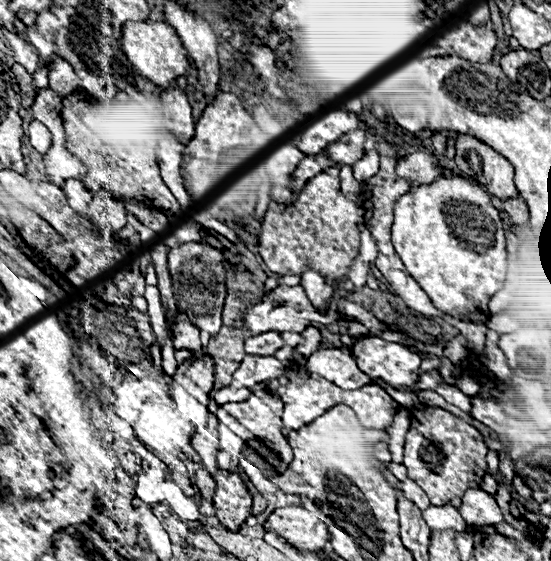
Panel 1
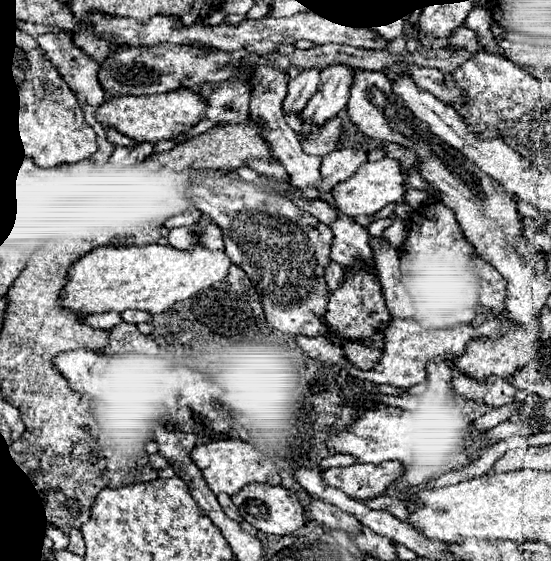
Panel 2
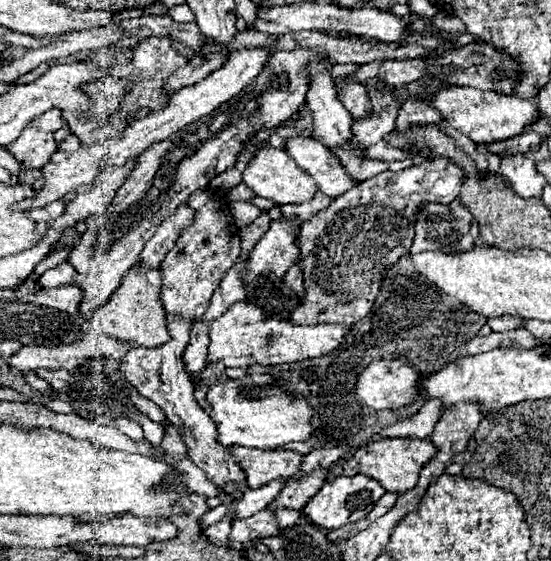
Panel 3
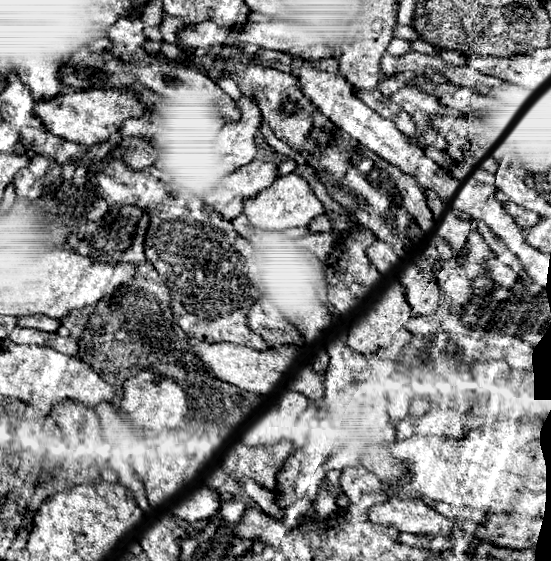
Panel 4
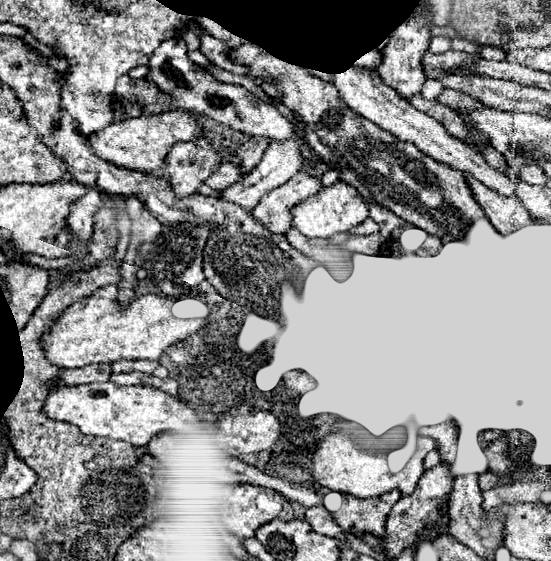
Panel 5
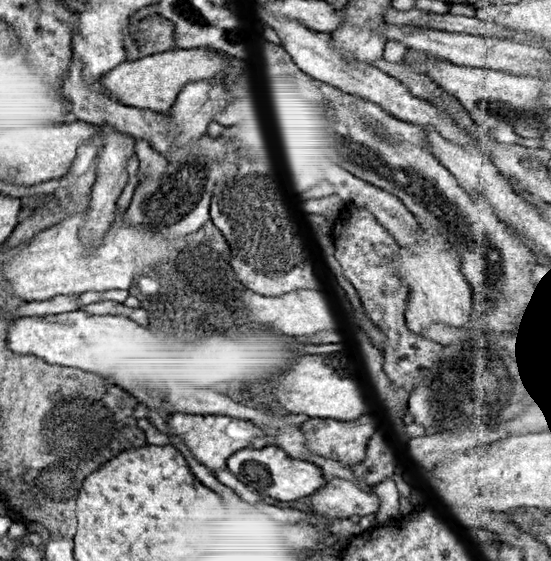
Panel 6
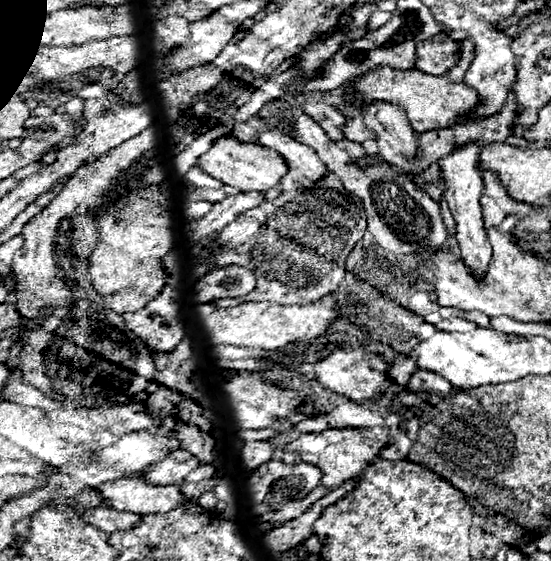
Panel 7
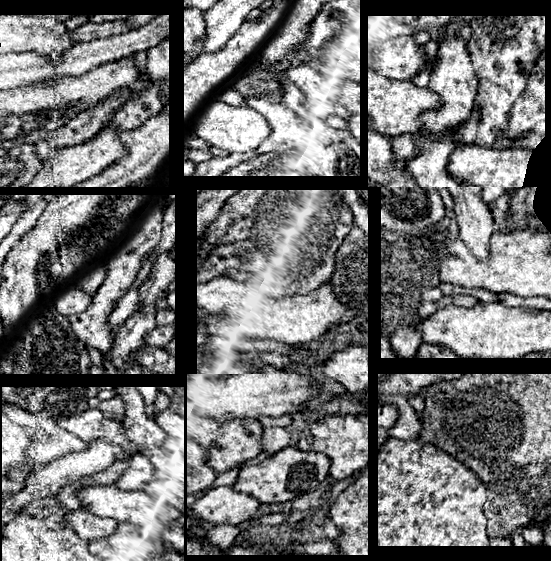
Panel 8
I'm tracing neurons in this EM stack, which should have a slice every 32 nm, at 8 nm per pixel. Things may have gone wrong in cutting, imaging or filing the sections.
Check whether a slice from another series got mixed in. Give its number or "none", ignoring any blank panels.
1

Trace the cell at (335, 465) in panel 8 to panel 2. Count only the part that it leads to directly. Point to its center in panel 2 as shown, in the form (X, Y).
(228, 465)

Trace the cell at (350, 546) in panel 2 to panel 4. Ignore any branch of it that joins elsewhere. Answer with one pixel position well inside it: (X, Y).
(231, 512)

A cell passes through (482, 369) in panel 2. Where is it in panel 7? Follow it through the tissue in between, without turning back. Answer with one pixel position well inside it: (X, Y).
(135, 232)

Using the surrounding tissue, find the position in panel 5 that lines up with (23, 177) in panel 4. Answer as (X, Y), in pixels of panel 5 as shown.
(78, 207)

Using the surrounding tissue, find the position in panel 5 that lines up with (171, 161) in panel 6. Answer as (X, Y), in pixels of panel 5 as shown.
(163, 221)

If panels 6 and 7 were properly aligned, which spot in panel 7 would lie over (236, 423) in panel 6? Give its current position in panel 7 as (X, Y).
(315, 436)

